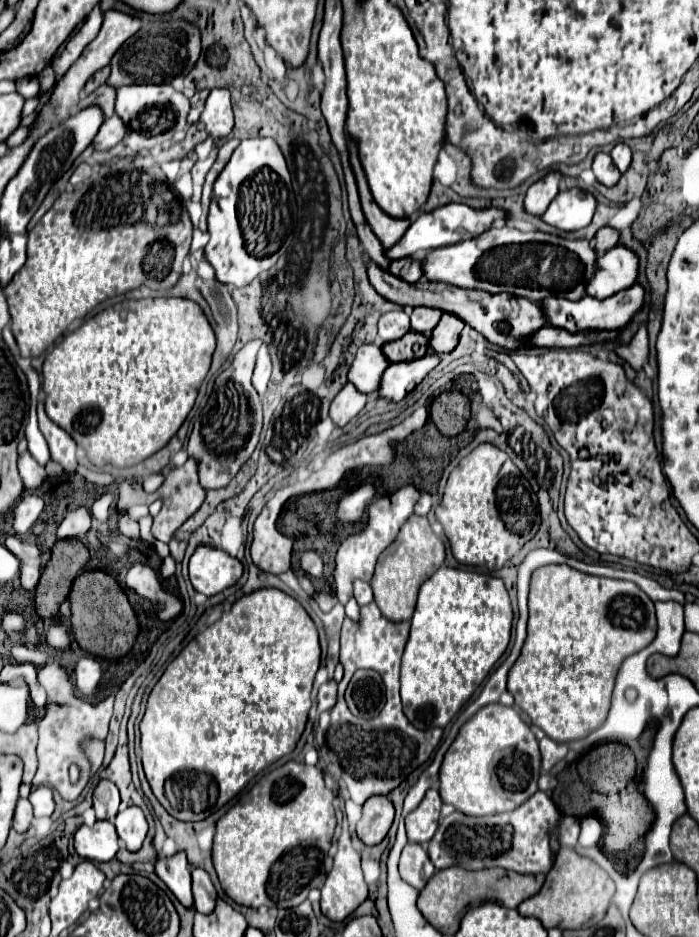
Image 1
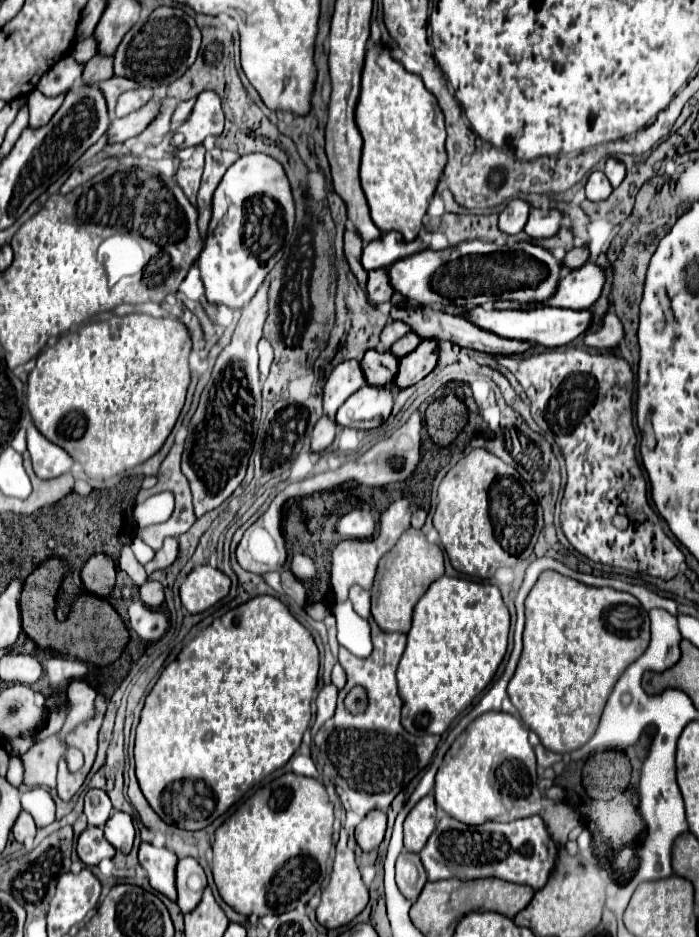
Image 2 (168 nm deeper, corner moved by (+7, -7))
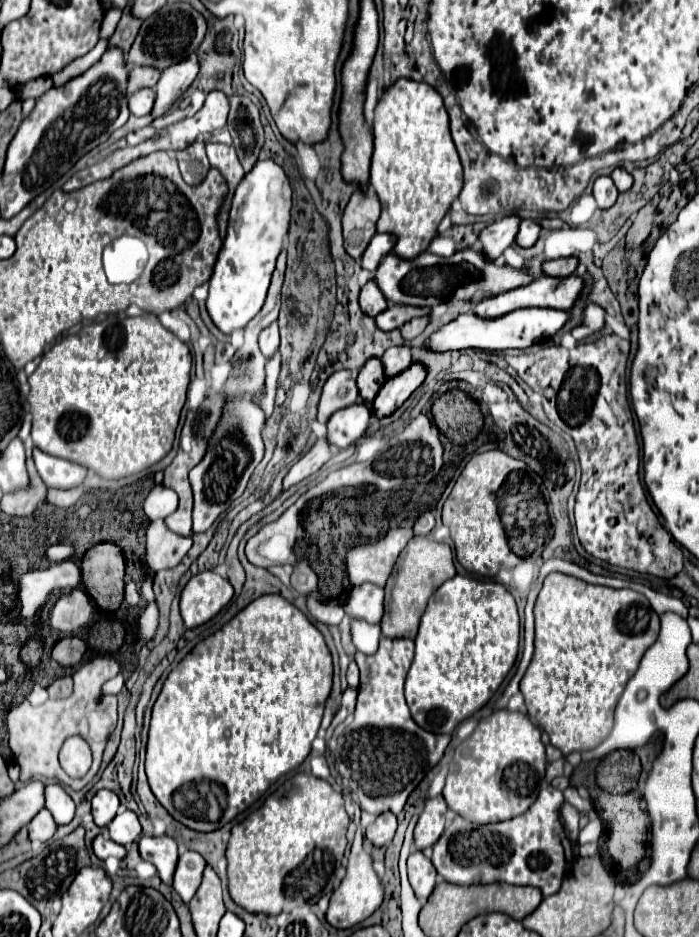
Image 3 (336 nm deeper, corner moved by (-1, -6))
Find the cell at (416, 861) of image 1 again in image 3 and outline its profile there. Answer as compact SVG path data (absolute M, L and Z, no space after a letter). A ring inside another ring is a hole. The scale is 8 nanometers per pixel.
M414 851L408 857L408 879L410 879L410 885L416 893L416 897L424 903L430 897L430 893L434 891L436 871L434 871L432 861L426 859L420 851Z

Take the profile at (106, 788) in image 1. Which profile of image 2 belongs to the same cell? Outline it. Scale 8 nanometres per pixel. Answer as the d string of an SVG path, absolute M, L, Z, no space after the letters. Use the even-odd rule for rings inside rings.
M100 788L88 790L84 798L84 814L88 816L90 826L104 826L104 822L110 816L110 810L112 810L112 802L104 790Z

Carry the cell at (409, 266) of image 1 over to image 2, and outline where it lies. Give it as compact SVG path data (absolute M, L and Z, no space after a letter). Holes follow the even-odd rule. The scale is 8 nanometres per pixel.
M378 268L378 270L368 272L368 288L366 288L366 292L368 292L370 302L374 302L374 304L390 302L392 294L394 294L394 288L390 284L388 270Z

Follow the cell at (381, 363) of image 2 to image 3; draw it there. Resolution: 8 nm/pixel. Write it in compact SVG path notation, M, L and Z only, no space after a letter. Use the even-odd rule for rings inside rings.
M370 359L366 363L366 367L362 367L362 371L358 373L358 379L356 379L360 399L364 403L372 403L374 395L382 387L382 383L384 383L384 379L382 379L382 365L380 365L380 361L378 359Z

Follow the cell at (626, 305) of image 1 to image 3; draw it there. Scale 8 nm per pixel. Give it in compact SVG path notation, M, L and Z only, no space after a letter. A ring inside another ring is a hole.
M528 307L522 311L512 311L510 315L502 315L502 319L478 319L472 313L464 313L452 323L432 333L426 341L426 347L434 353L444 353L444 351L454 351L454 349L492 349L492 351L526 349L534 343L540 343L552 337L556 331L564 327L566 321L568 321L566 311L542 309L542 307Z

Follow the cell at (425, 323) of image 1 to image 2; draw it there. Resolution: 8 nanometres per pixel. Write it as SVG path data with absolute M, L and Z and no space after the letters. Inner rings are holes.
M408 332L406 336L402 336L402 338L390 348L390 352L396 354L398 358L402 358L402 356L406 356L408 352L412 352L420 342L422 342L422 338L420 338L416 332Z

